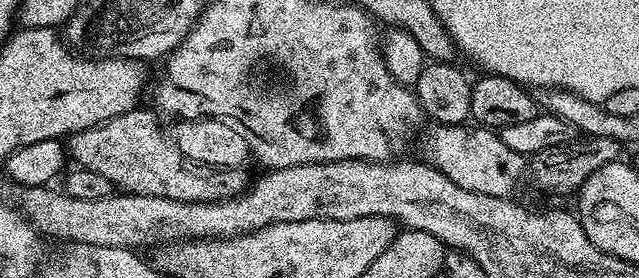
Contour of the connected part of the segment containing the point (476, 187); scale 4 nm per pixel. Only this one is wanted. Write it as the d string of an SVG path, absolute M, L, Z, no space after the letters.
M467 125L435 127L436 131L428 138L428 154L431 165L442 171L447 178L454 180L462 188L479 194L489 194L495 198L511 195L516 181L526 174L525 155L514 152L502 144L499 133L488 128L472 128Z

